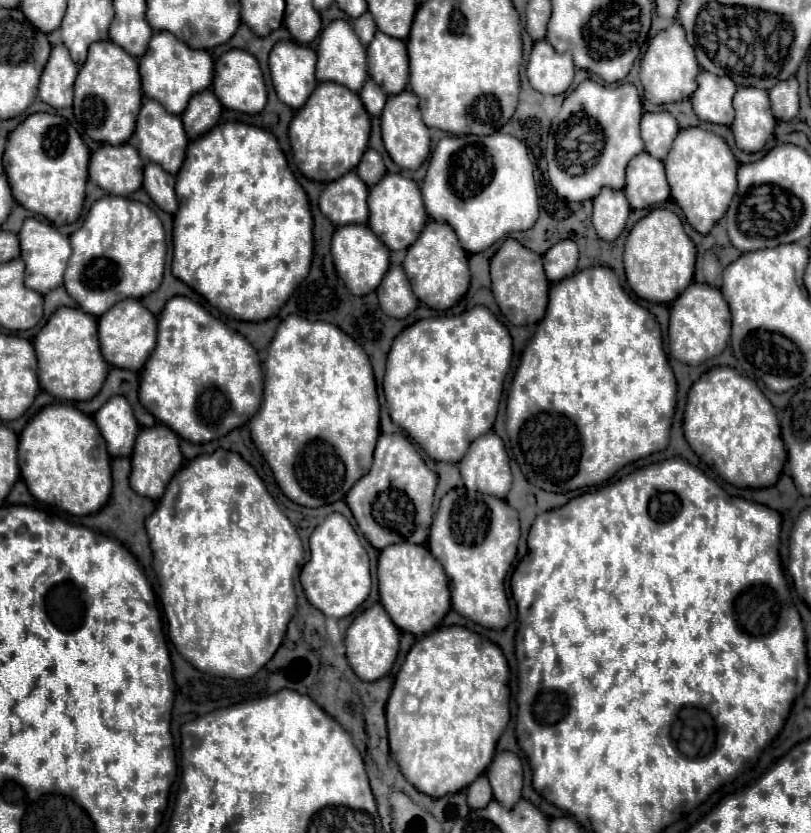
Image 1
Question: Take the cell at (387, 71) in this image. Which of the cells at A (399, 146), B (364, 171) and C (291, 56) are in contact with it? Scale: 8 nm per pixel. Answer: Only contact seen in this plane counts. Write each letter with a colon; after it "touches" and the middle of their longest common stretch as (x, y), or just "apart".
A: touches (399, 93)
B: apart
C: apart

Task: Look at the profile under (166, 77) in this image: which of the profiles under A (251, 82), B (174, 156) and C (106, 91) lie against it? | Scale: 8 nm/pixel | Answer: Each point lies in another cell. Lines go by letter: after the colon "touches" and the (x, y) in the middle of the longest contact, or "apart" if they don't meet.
A: touches (214, 73)
B: touches (162, 105)
C: touches (140, 79)

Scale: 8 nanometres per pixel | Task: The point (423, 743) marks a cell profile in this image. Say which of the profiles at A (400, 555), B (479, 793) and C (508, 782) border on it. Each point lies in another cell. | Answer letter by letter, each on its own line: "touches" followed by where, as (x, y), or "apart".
A: touches (430, 632)
B: touches (474, 780)
C: touches (490, 762)

